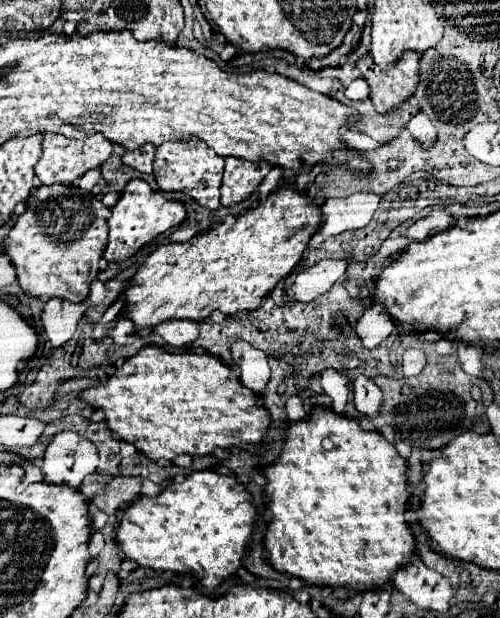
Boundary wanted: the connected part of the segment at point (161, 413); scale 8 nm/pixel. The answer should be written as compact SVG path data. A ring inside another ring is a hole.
M144 346L134 356L126 358L120 368L116 368L114 376L106 382L96 382L82 390L80 398L88 402L92 408L102 410L106 414L106 424L114 436L120 440L132 442L142 454L152 458L154 462L168 466L172 458L178 454L212 454L216 446L220 448L246 448L262 442L266 428L270 424L268 412L262 408L260 396L252 390L244 388L234 372L224 366L216 356L208 352L166 352L160 346Z

